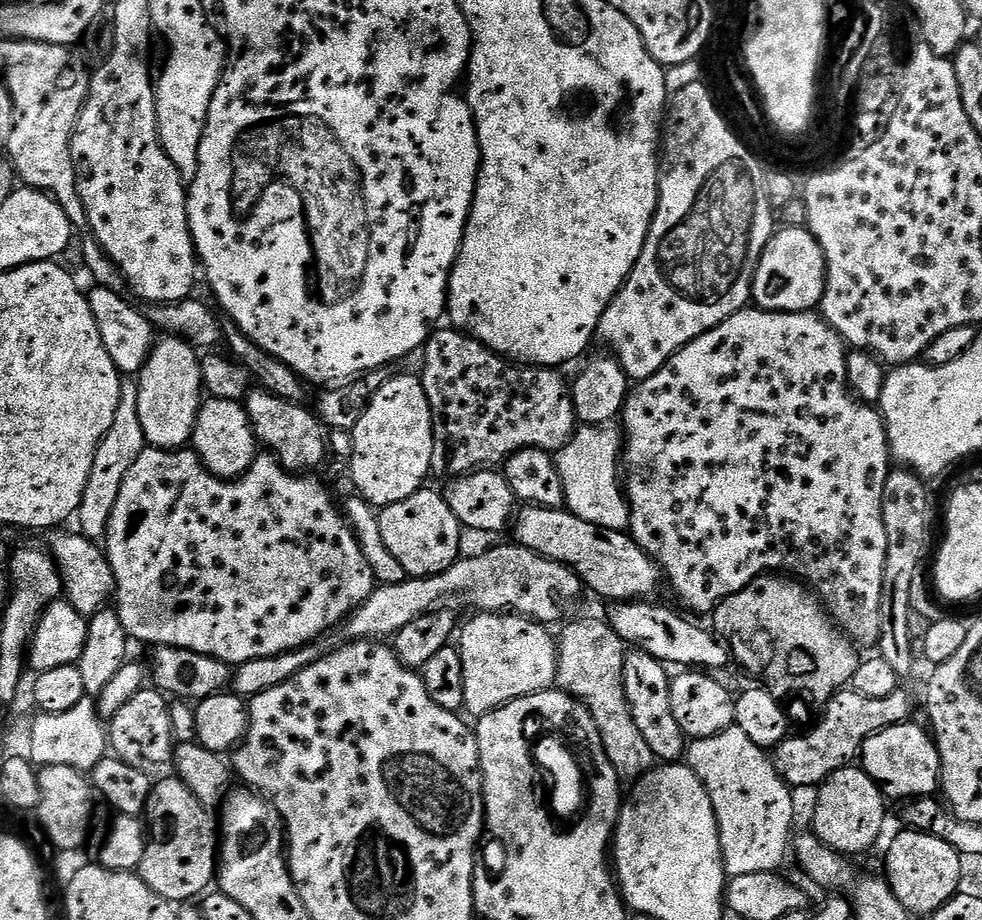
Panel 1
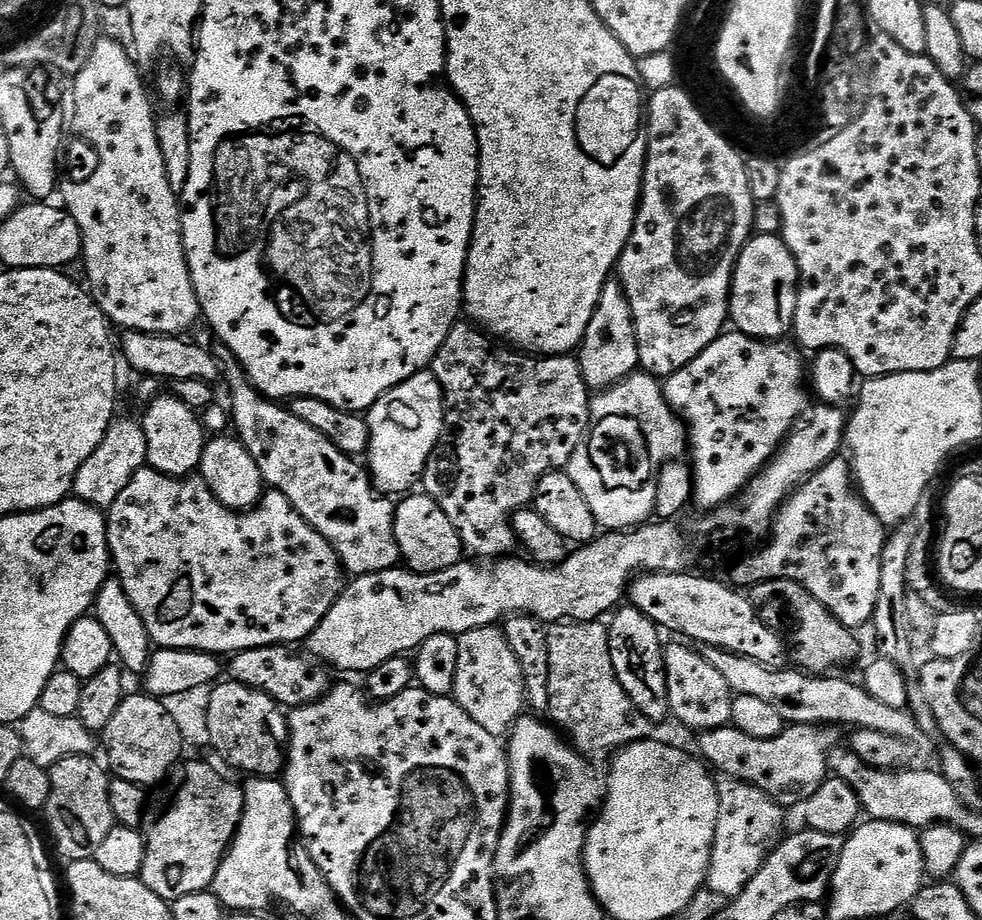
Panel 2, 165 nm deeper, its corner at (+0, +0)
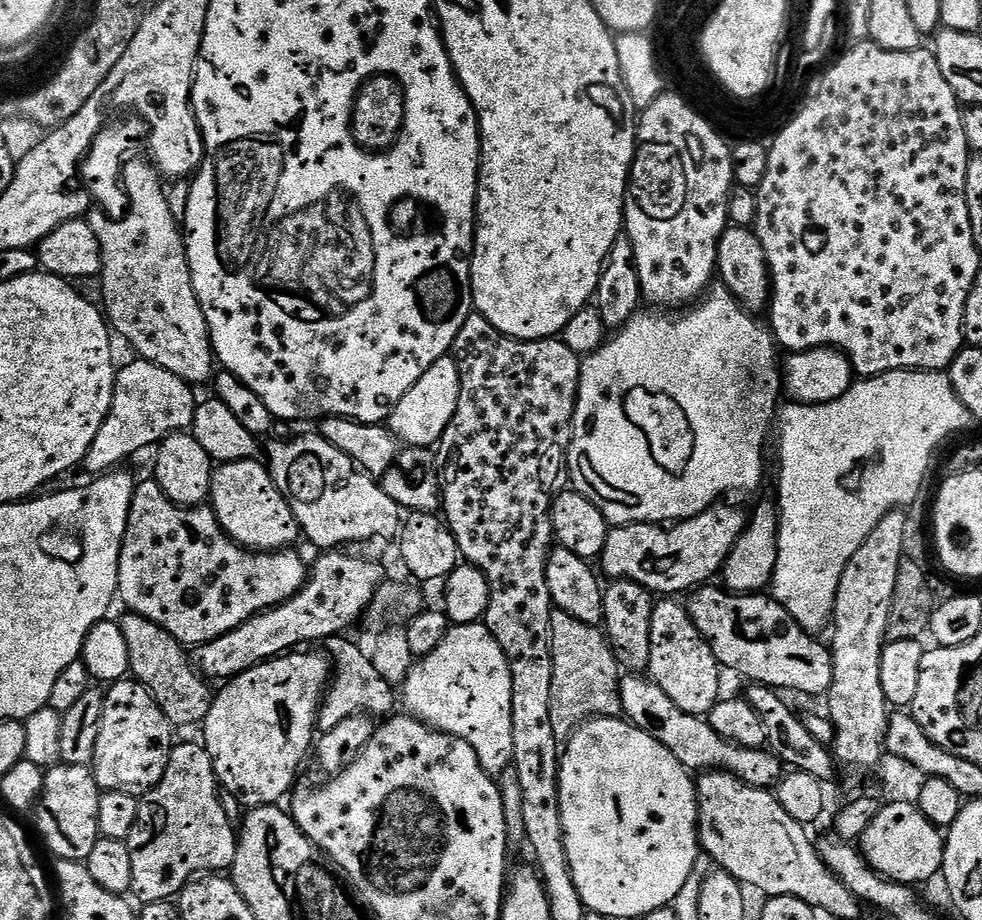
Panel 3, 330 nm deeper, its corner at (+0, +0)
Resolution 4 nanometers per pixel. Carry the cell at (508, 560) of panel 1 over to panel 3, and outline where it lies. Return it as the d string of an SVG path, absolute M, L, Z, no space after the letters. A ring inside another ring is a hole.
M719 508L668 527L658 524L621 524L613 527L598 557L602 572L604 567L603 575L612 580L632 580L653 594L680 594L676 592L684 592L687 588L696 590L707 585L711 581L708 579L723 569L724 561L746 525L745 514Z

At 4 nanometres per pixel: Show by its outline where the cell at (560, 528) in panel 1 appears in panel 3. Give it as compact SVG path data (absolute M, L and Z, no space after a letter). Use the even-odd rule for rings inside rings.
M705 587L695 593L692 601L687 601L686 611L692 625L702 634L710 646L721 669L737 672L745 676L745 681L764 684L767 688L785 690L793 688L796 692L805 692L808 696L823 697L832 685L832 653L827 643L819 644L813 633L805 632L794 622L794 618L777 600L768 594L737 595L723 587Z

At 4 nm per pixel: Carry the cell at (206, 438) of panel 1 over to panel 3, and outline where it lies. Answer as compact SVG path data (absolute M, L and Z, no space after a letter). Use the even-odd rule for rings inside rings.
M259 459L242 461L230 461L221 463L212 474L212 491L210 493L210 507L216 513L216 520L229 540L257 552L275 552L288 550L297 539L301 539L300 524L294 518L290 510L288 500L278 490L276 483L272 481L272 473Z

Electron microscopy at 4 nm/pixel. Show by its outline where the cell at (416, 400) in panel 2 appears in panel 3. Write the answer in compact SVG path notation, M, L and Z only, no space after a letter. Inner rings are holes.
M446 355L434 362L434 366L430 366L430 370L426 370L426 374L422 374L422 378L418 378L418 382L410 386L410 390L406 390L406 394L397 402L388 417L386 427L404 444L431 449L439 444L450 418L454 416L459 393L460 371L451 355Z

